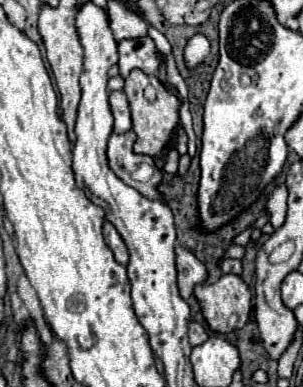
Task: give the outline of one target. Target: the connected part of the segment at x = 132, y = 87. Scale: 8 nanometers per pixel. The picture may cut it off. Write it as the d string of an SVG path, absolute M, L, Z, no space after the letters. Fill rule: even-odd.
M129 75L125 79L125 95L129 99L129 107L131 107L131 119L133 119L133 131L137 133L137 141L133 151L135 153L143 153L143 155L151 155L151 157L159 157L161 151L165 149L165 145L173 139L173 133L179 125L179 101L173 93L167 91L167 87L163 87L155 77L149 75ZM147 85L155 85L157 89L157 101L149 103L143 97L143 89Z

